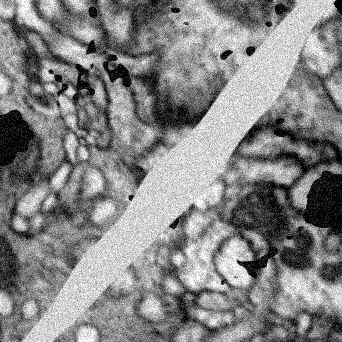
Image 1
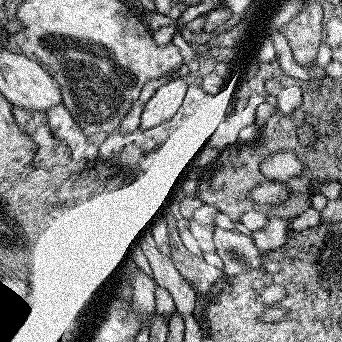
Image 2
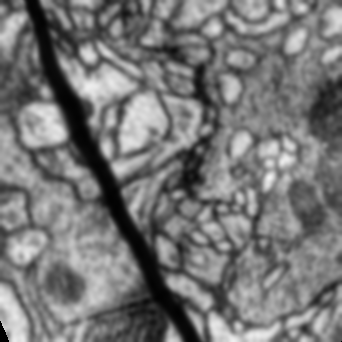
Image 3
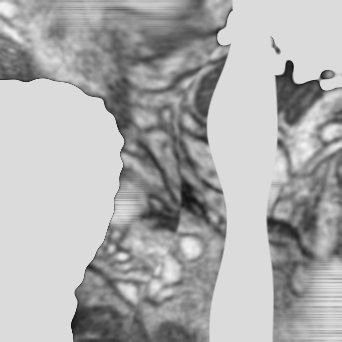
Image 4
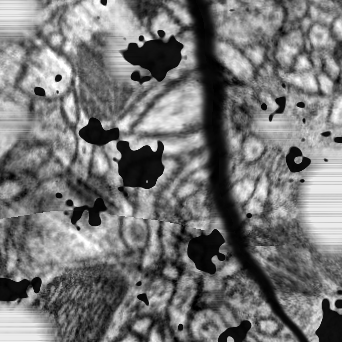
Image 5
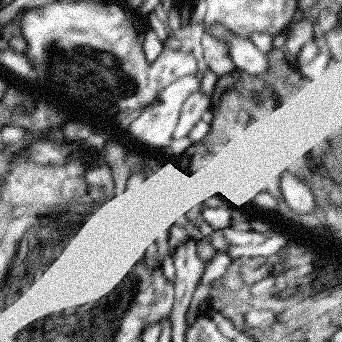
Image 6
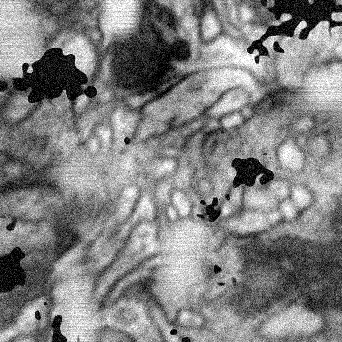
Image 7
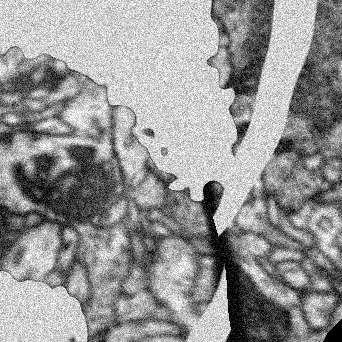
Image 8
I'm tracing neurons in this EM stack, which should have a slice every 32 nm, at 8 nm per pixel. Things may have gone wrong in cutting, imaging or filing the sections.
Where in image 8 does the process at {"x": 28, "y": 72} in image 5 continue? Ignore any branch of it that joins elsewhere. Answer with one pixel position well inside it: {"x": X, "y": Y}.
{"x": 34, "y": 259}

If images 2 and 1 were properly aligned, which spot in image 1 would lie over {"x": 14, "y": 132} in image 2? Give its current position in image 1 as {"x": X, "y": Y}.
{"x": 330, "y": 135}

